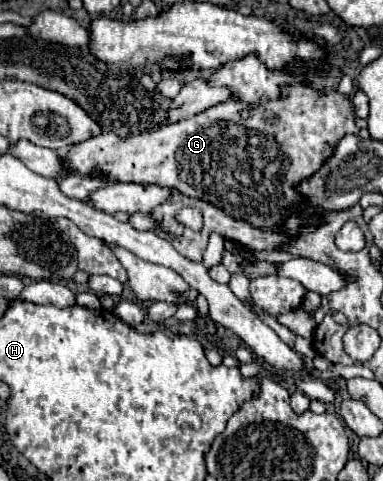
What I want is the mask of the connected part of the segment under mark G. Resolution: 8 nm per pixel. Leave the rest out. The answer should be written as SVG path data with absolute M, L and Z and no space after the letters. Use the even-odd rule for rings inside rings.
M285 84L281 86L279 98L261 102L257 106L249 106L241 100L227 100L193 118L147 132L137 132L127 138L119 138L115 132L103 132L71 146L63 156L63 164L67 174L99 174L109 182L157 184L185 196L201 198L209 204L217 204L229 216L247 220L257 228L277 228L297 204L297 196L293 196L293 184L305 176L311 176L333 154L337 140L341 140L345 134L359 134L349 96L337 90L319 92L309 84ZM243 110L249 110L249 116L243 116Z

